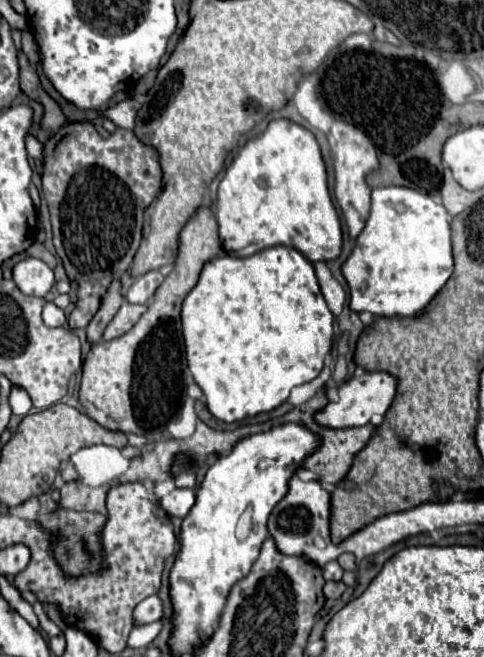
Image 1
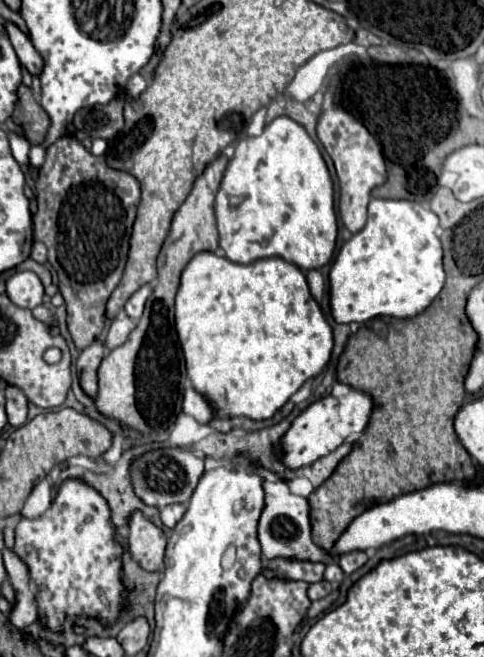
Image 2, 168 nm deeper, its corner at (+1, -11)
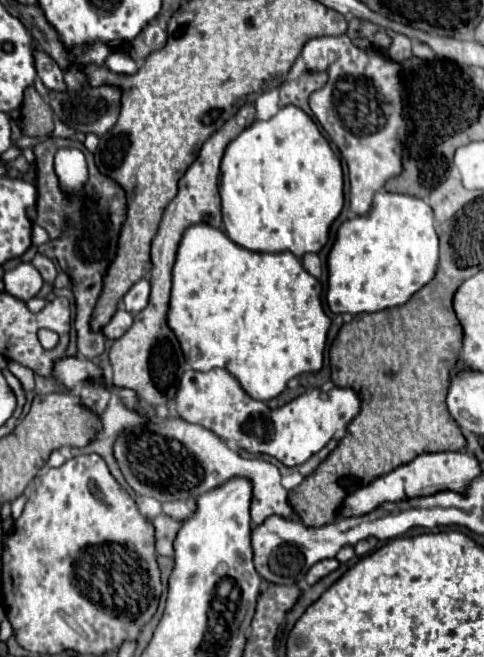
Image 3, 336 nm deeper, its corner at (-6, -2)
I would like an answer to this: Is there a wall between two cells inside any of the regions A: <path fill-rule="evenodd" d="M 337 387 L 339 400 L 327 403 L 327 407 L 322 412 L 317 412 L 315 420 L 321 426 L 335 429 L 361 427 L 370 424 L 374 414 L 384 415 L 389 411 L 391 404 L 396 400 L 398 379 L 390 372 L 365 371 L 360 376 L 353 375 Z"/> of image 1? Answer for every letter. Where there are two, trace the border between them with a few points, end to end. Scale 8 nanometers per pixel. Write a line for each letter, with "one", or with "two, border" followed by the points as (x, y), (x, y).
A: one

